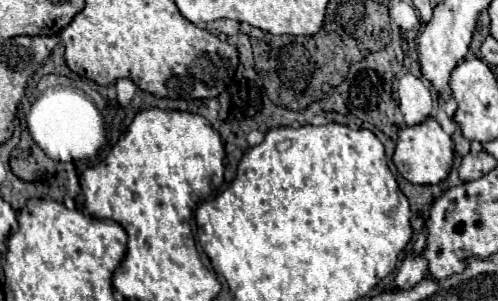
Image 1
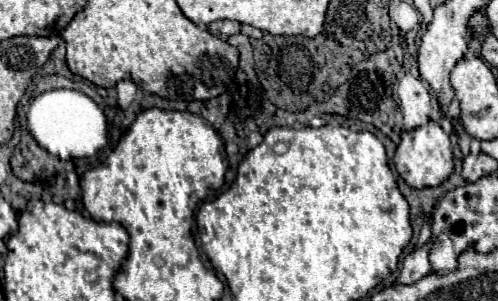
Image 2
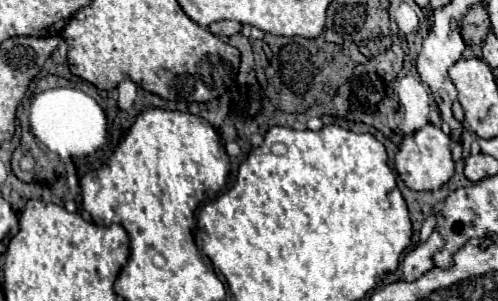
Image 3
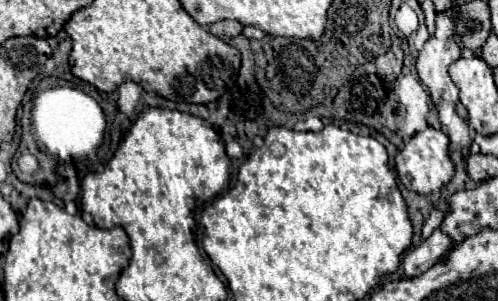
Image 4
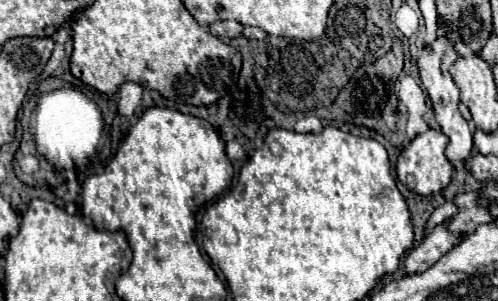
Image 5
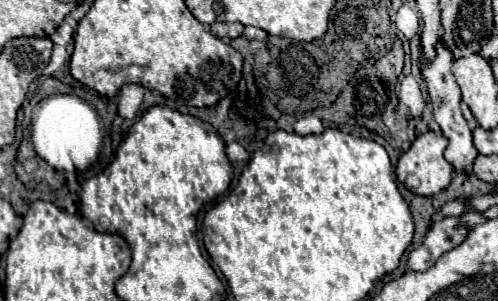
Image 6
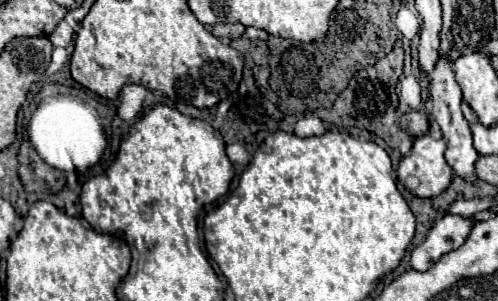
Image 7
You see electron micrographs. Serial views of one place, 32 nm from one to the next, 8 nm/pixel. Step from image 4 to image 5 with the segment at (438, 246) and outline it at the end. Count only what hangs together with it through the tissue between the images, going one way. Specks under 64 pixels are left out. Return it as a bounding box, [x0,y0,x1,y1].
[404,222,460,274]

